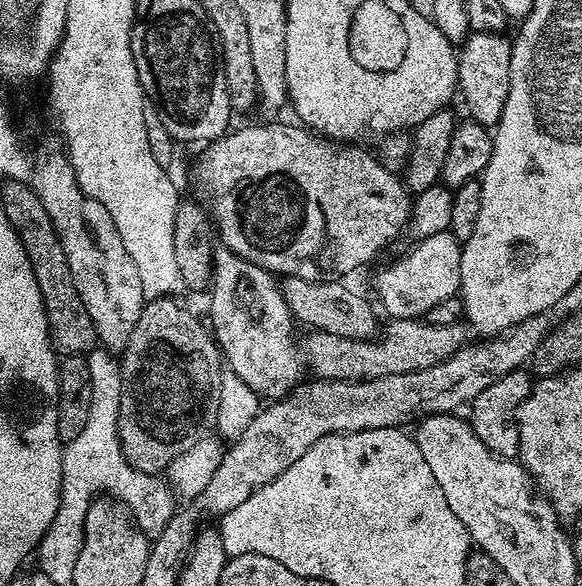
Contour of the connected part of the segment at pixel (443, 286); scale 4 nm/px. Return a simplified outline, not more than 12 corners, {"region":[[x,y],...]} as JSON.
{"region":[[418,240],[375,279],[391,319],[422,320],[457,295],[461,240]]}

